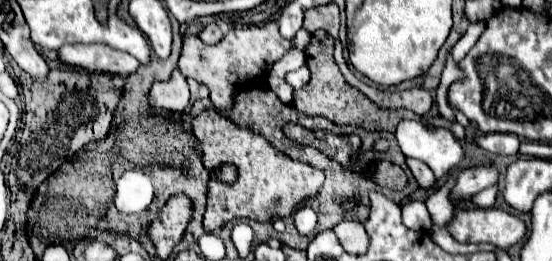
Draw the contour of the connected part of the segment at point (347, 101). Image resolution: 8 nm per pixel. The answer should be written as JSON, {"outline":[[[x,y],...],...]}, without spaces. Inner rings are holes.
{"outline":[[[316,31],[312,33],[312,39],[310,39],[310,45],[304,49],[304,55],[306,55],[306,67],[310,69],[310,81],[302,87],[302,89],[296,89],[294,91],[294,107],[304,113],[304,115],[320,115],[320,117],[326,117],[330,119],[332,123],[338,123],[338,125],[354,125],[354,127],[364,127],[368,131],[372,129],[382,129],[384,127],[384,121],[386,121],[386,131],[388,133],[394,133],[396,125],[400,123],[400,119],[416,119],[420,121],[420,117],[412,111],[406,111],[406,109],[400,109],[400,111],[390,111],[390,109],[380,109],[378,105],[374,105],[368,97],[362,97],[362,93],[354,87],[350,87],[338,65],[334,63],[334,57],[332,57],[332,51],[334,51],[334,39],[326,33],[326,31]]]}

